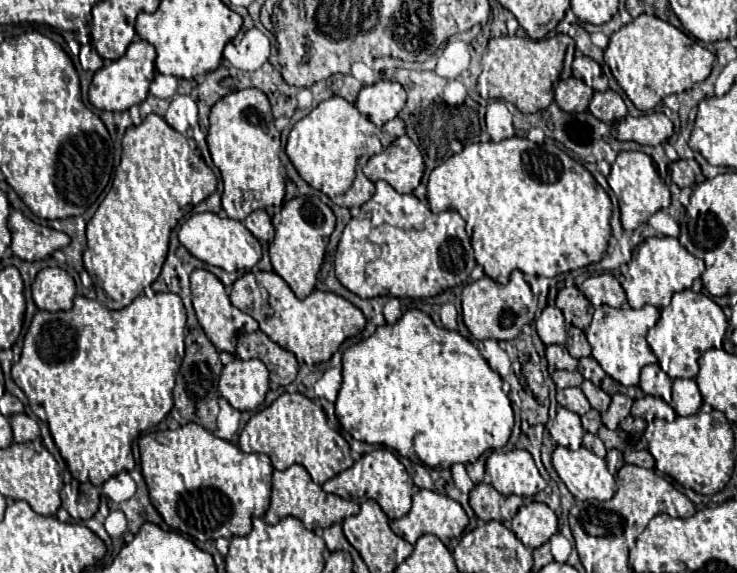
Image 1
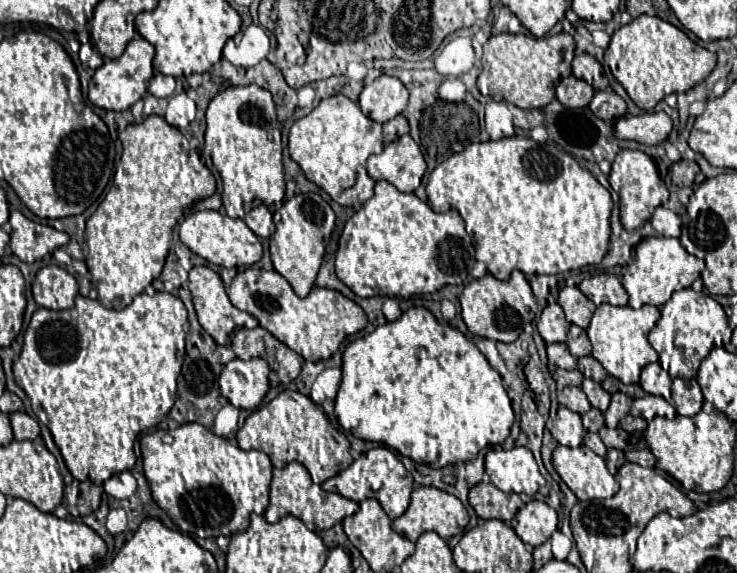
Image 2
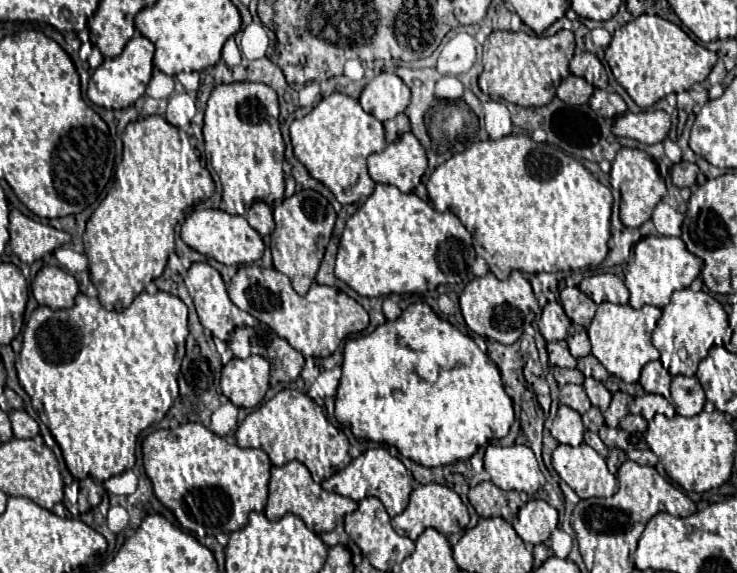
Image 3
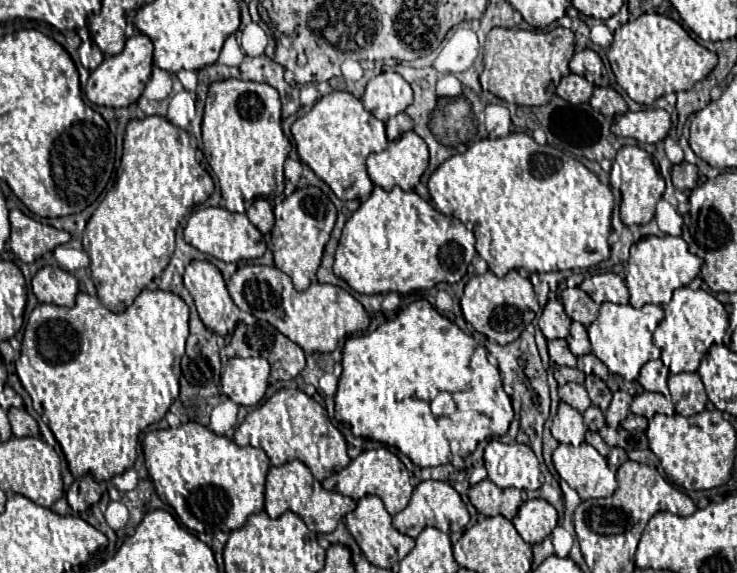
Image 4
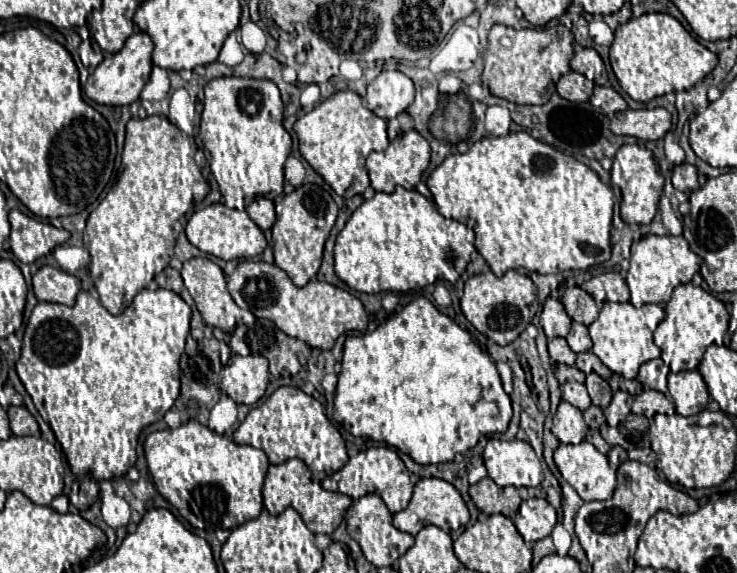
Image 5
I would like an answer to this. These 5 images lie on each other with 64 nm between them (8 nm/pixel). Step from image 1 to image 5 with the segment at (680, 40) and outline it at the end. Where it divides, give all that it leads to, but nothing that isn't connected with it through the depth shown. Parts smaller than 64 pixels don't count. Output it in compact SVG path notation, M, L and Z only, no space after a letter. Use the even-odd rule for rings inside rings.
M642 14L638 18L628 20L626 24L620 24L614 36L616 38L610 46L610 64L622 90L636 102L648 102L668 92L688 90L698 80L706 78L712 72L712 68L718 64L718 56L710 52L706 46L702 46L696 38L692 38L692 34L670 14Z

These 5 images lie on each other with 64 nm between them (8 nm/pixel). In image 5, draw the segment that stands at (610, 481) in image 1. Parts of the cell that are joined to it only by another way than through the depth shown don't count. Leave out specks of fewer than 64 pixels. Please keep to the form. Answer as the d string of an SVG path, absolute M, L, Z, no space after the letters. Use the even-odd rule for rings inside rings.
M590 442L560 444L554 462L564 480L580 494L582 500L610 500L616 490L616 472L608 466L608 458Z

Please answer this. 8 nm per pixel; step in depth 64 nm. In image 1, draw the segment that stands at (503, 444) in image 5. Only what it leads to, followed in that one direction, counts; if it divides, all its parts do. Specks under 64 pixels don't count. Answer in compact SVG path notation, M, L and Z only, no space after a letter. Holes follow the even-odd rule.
M514 448L510 452L492 452L486 458L486 474L492 486L504 496L516 494L532 498L546 488L546 480L540 476L528 450Z

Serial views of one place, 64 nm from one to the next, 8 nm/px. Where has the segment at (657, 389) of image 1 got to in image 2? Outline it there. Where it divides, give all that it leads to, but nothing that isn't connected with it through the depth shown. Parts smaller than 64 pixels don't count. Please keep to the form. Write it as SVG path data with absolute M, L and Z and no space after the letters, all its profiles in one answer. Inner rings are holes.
M660 362L648 364L642 370L640 386L644 388L644 392L656 394L656 396L662 396L662 398L670 400L670 384L672 384L672 378L670 378L670 374L666 370L662 370Z

